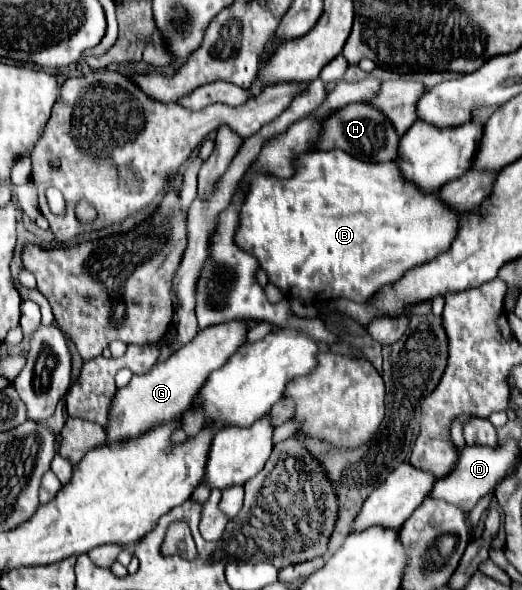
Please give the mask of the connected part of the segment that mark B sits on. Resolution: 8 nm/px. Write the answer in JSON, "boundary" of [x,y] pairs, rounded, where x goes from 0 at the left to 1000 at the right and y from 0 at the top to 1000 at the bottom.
{"boundary":[[[607,254],[596,261],[584,261],[573,275],[569,275],[569,295],[561,302],[550,305],[531,305],[531,302],[511,302],[504,295],[489,295],[481,302],[481,319],[477,329],[469,332],[469,342],[462,349],[458,359],[458,386],[454,386],[454,400],[450,410],[458,414],[462,424],[473,424],[481,431],[489,431],[489,437],[496,441],[500,454],[511,458],[515,464],[515,478],[523,478],[527,485],[538,488],[538,495],[554,498],[554,502],[577,502],[588,508],[634,508],[634,505],[661,505],[661,508],[676,508],[676,512],[699,512],[711,498],[718,498],[722,492],[730,492],[734,485],[745,485],[753,478],[761,478],[780,458],[810,451],[814,444],[826,444],[833,434],[841,434],[845,427],[860,424],[864,410],[872,407],[879,386],[883,386],[883,373],[887,373],[891,359],[879,359],[864,349],[856,349],[845,336],[841,325],[810,325],[803,322],[787,305],[776,305],[764,281],[757,275],[734,275],[734,278],[707,278],[707,275],[692,275],[684,268],[676,268],[672,261],[661,261],[657,254]]]}

